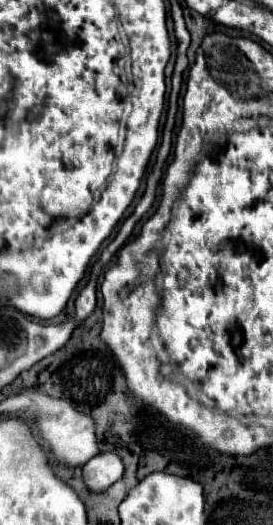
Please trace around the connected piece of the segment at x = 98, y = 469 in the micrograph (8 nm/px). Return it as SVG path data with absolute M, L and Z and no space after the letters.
M102 452L84 464L84 482L94 492L104 492L124 476L124 462L114 452Z

